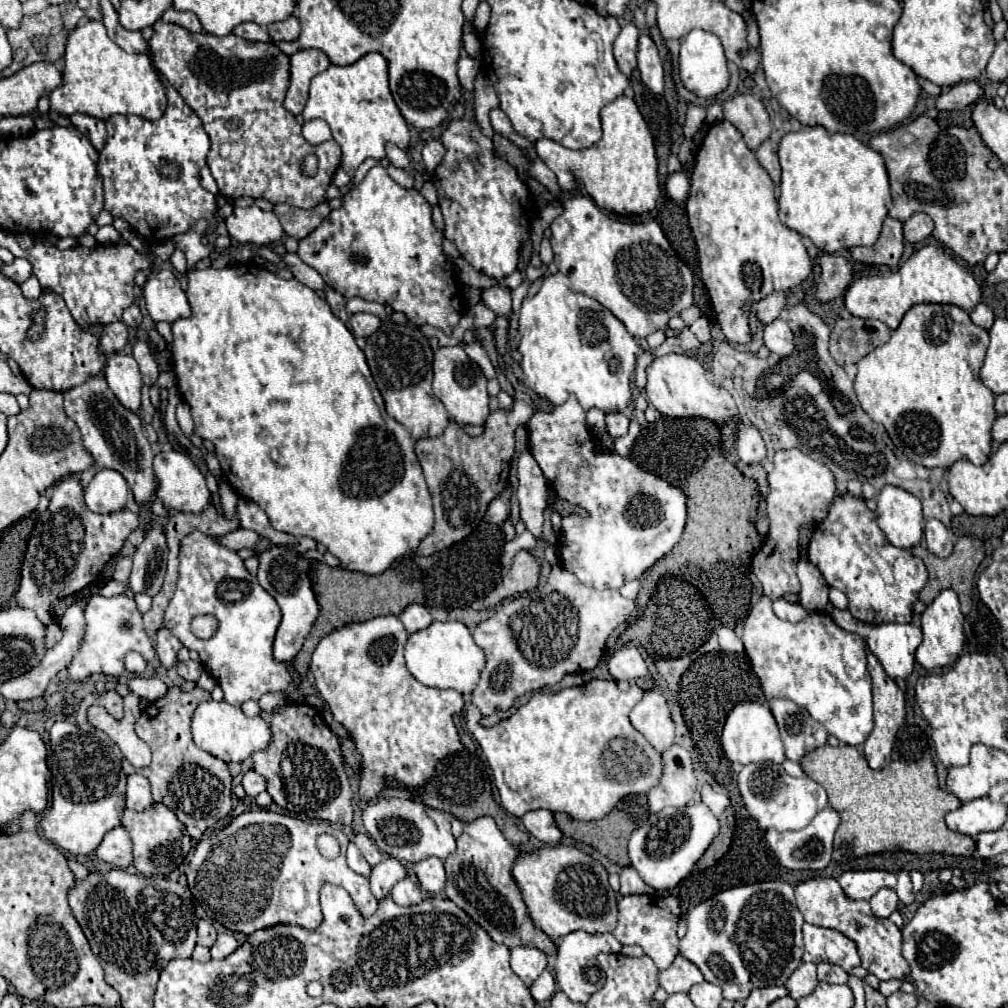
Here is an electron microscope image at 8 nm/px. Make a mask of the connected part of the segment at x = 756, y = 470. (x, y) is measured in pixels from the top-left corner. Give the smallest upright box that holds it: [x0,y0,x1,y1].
[743,464,769,498]

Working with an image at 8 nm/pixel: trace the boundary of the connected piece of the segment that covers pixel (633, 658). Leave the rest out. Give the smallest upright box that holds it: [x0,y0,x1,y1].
[609,646,649,680]

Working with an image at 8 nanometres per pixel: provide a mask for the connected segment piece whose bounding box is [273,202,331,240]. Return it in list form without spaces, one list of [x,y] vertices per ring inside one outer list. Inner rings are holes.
[[[321,202],[319,206],[315,206],[311,210],[299,210],[295,206],[277,204],[273,208],[273,212],[277,214],[285,234],[293,236],[295,240],[301,240],[307,234],[311,234],[311,230],[315,230],[319,226],[319,222],[323,222],[323,218],[331,212],[331,208],[327,206],[327,202]]]

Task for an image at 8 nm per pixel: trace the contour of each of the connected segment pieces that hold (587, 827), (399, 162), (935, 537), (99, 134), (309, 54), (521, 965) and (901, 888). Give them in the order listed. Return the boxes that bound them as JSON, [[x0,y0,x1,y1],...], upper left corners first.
[[559,796,649,868],[385,142,409,168],[923,518,953,558],[71,114,107,152],[283,48,329,114],[511,946,547,988],[895,870,915,906]]

